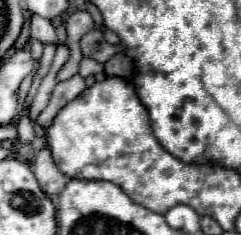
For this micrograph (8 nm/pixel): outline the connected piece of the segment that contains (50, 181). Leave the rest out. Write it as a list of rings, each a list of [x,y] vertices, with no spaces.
[[[42,147],[32,161],[32,171],[36,175],[36,179],[40,181],[40,187],[48,193],[48,195],[58,195],[58,191],[62,191],[62,187],[68,183],[68,177],[56,167],[50,147]]]

